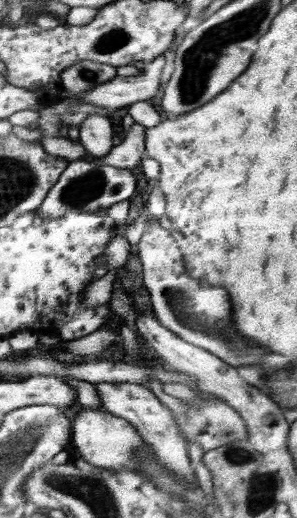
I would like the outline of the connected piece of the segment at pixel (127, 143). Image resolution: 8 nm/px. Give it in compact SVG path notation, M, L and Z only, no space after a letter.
M136 122L131 125L131 130L127 136L120 140L105 157L95 159L97 165L106 165L115 168L125 168L133 171L139 163L145 158L145 142L144 135L146 127Z

